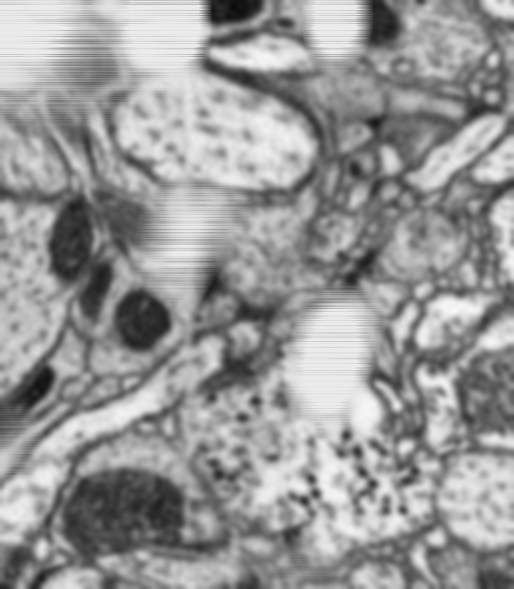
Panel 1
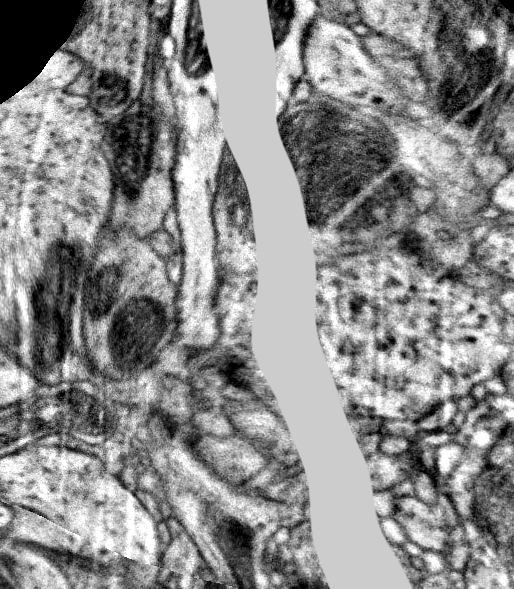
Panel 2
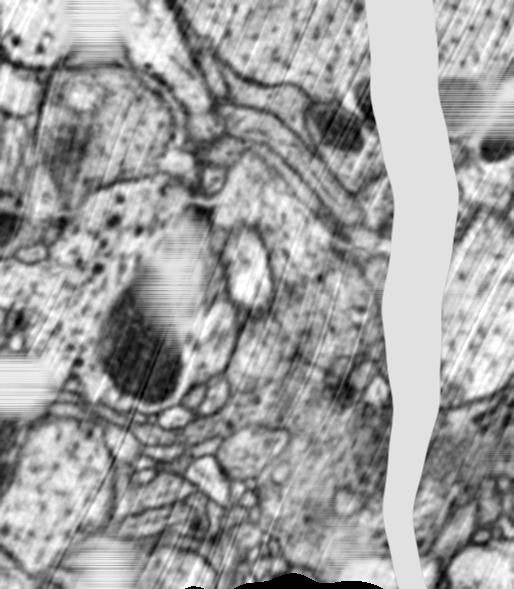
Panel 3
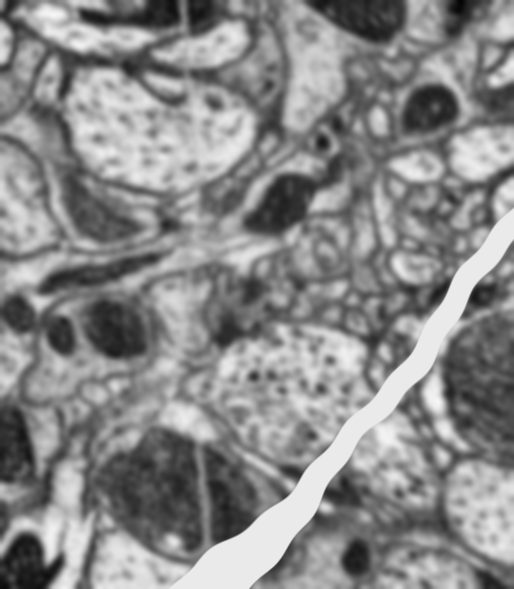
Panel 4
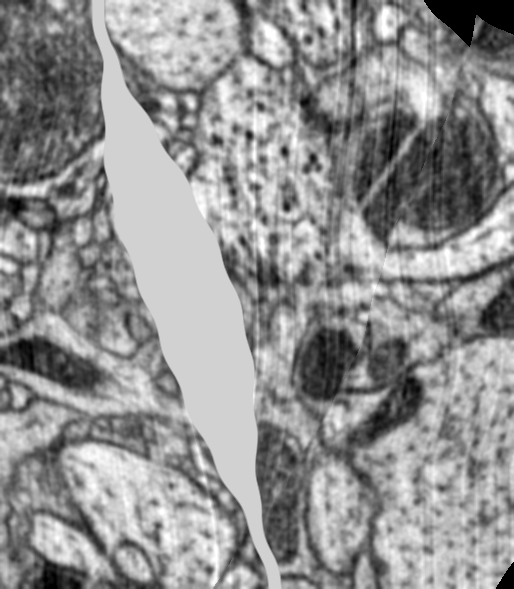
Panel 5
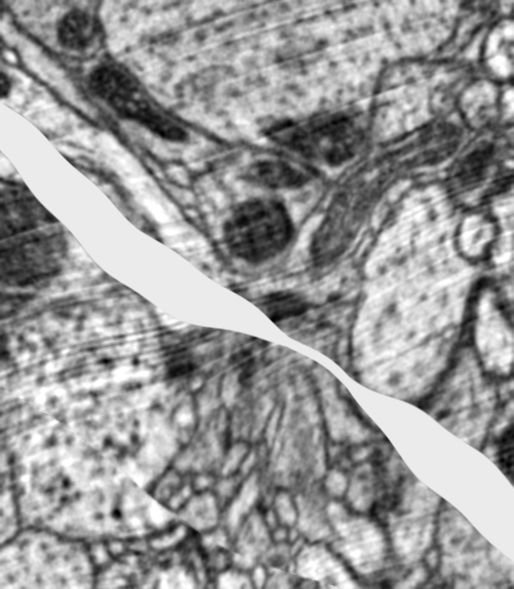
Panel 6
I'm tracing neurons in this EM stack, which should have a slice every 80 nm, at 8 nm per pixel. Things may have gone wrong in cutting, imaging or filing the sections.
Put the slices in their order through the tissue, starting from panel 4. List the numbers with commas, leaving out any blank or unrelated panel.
4, 5, 2, 6, 1, 3

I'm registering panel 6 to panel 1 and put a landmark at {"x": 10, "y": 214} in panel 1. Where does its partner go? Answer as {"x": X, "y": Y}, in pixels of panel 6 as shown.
{"x": 375, "y": 68}

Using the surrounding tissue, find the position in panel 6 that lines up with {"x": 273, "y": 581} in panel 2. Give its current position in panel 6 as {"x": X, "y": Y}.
{"x": 292, "y": 533}

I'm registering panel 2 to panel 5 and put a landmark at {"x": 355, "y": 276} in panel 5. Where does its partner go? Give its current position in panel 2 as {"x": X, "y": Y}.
{"x": 217, "y": 273}

